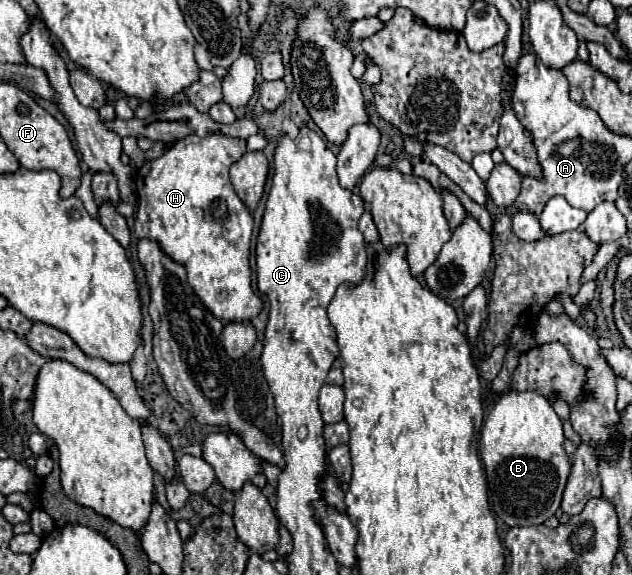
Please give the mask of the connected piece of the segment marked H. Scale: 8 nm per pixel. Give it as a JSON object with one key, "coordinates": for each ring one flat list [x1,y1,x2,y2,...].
{"coordinates":[[189,135,169,147,159,159,147,161,137,173,137,215,133,233,139,239,157,239,177,263,187,269,189,285,205,303,205,307,223,323,251,321,263,309,263,301,253,293,249,249,253,233,253,217,245,203,229,183,229,167,247,151,243,139,227,135,197,137]]}

